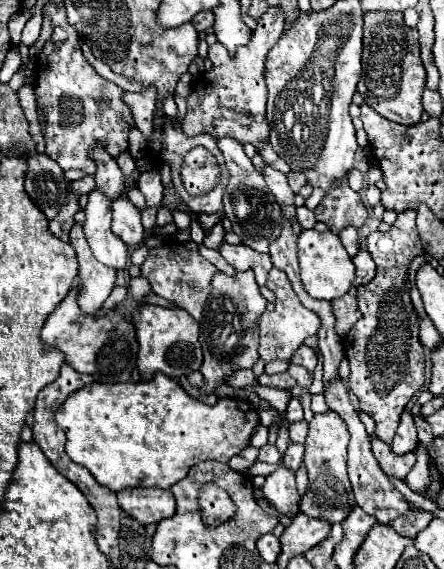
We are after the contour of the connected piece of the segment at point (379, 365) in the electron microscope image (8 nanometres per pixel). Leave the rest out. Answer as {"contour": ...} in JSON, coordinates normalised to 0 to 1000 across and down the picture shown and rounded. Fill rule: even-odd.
{"contour":[[[910,369],[874,408],[838,408],[824,418],[829,443],[851,475],[829,503],[806,506],[806,545],[815,559],[770,594],[779,629],[788,633],[784,678],[806,699],[811,717],[842,738],[847,766],[869,780],[883,777],[901,728],[923,699],[955,675],[955,622],[941,594],[941,555],[923,527],[919,467],[950,446],[937,408],[937,373]]]}

